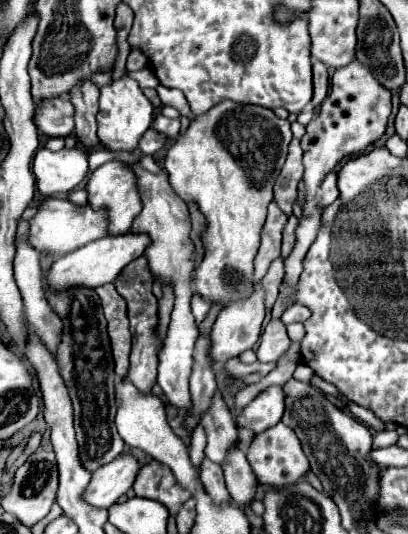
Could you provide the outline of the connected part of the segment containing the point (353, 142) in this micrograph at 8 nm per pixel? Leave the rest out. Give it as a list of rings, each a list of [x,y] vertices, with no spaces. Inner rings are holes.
[[[352,61],[346,67],[336,69],[336,73],[330,79],[330,89],[316,111],[314,119],[306,125],[306,133],[300,141],[304,151],[304,189],[306,189],[306,203],[302,207],[302,217],[298,219],[296,227],[296,243],[290,251],[290,255],[284,259],[284,283],[296,285],[298,277],[302,273],[302,261],[308,253],[310,243],[316,239],[318,227],[320,227],[320,183],[324,181],[324,175],[328,175],[344,157],[348,155],[360,155],[366,151],[368,145],[378,141],[386,133],[386,123],[392,111],[390,103],[390,91],[386,91],[370,73],[368,67],[364,67],[358,61]]]

